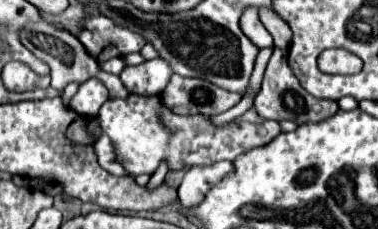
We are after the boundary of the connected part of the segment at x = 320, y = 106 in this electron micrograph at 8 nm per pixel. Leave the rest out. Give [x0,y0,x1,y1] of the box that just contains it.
[255,47,337,125]

